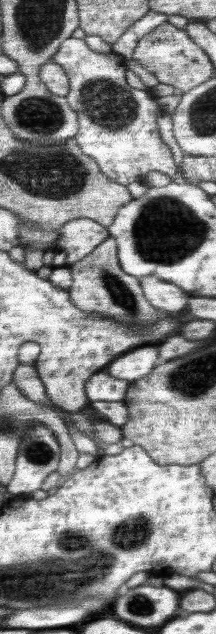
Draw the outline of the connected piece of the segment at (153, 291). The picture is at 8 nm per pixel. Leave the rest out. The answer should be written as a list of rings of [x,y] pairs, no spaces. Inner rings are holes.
[[[144,276],[139,278],[141,290],[146,300],[156,308],[162,308],[166,312],[180,312],[186,308],[188,296],[184,290],[173,283],[158,280],[156,276]]]

